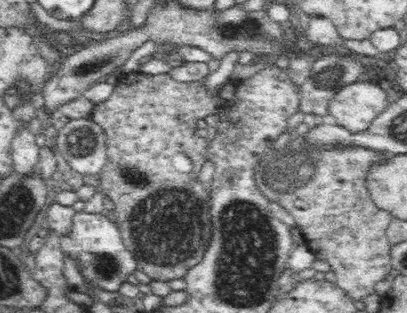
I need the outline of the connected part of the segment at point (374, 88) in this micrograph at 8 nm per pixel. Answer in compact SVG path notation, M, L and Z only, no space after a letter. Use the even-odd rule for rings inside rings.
M358 79L339 88L328 108L338 125L361 132L368 129L388 105L388 95L379 84Z

